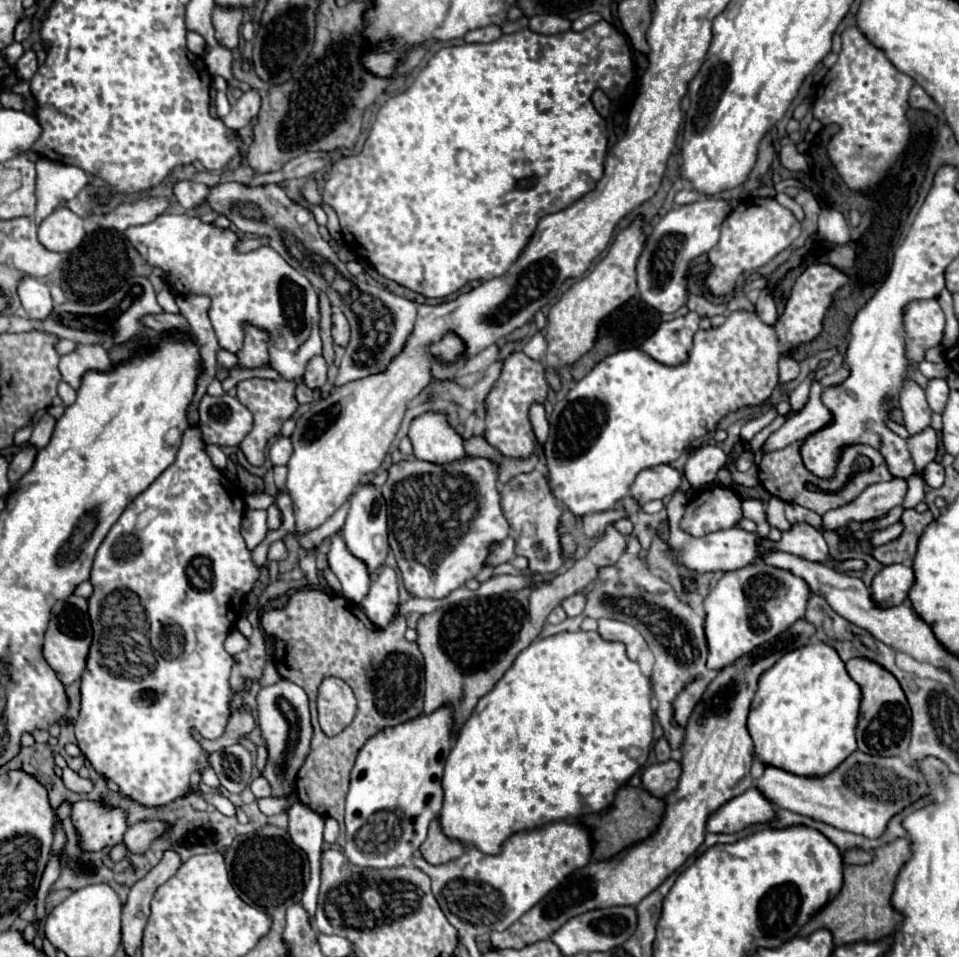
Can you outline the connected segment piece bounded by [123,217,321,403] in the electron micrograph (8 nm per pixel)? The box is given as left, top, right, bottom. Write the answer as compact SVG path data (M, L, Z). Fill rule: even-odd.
M197 217L193 219L155 219L145 225L133 225L123 231L123 235L129 241L141 241L147 245L147 263L151 267L159 267L167 281L171 281L173 293L179 297L187 295L207 295L211 299L209 307L209 321L213 325L213 331L217 335L217 341L223 349L237 353L243 347L245 331L243 325L253 325L257 329L263 329L269 335L267 351L269 351L269 369L275 369L281 379L295 383L295 397L299 403L311 403L313 391L303 383L305 367L315 357L321 355L321 339L319 339L319 309L317 309L317 291L313 291L313 285L305 275L301 275L297 269L293 269L275 249L269 245L263 245L249 253L239 253L237 243L239 235L231 229L217 227L213 223L205 223Z

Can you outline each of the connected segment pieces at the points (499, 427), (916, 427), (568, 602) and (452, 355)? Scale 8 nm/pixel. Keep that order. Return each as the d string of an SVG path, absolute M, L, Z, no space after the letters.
M515 351L503 363L503 373L499 381L491 387L487 395L487 417L485 417L485 437L487 443L497 447L507 457L529 457L535 447L535 435L529 423L529 405L543 403L547 397L545 369L539 361L529 359L525 353Z
M913 379L903 381L901 393L899 393L899 407L903 411L905 429L909 433L917 433L917 431L923 431L925 427L929 427L931 411L929 411L927 399L925 399L925 391Z
M575 593L571 595L569 599L565 599L563 603L563 609L567 613L567 617L577 617L583 613L583 607L585 607L585 597L581 593Z
M447 331L439 341L429 345L429 353L439 369L445 369L445 367L451 367L451 365L457 365L459 361L463 361L465 349L467 349L465 341L453 331Z

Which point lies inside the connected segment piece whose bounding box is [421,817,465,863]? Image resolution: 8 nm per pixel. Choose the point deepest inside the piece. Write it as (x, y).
(437, 848)

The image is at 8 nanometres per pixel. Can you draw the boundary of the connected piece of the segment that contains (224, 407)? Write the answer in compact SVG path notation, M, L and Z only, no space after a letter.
M205 395L199 405L201 421L199 429L205 443L213 445L239 445L253 427L253 415L249 409L231 395L211 397Z

